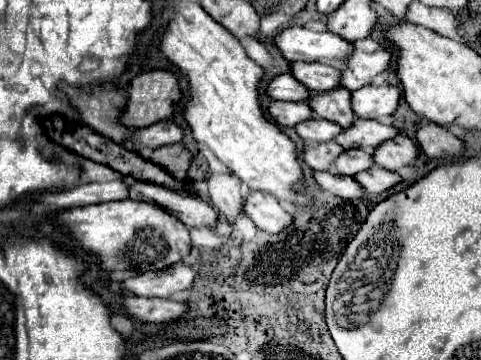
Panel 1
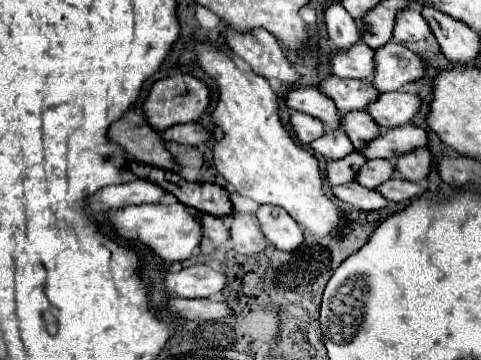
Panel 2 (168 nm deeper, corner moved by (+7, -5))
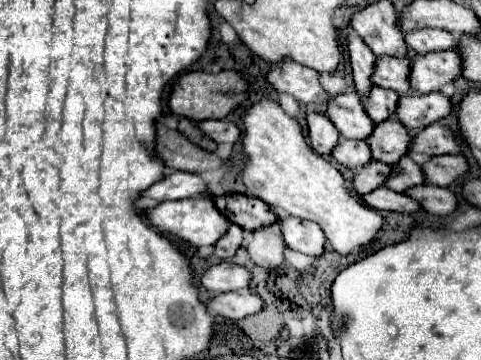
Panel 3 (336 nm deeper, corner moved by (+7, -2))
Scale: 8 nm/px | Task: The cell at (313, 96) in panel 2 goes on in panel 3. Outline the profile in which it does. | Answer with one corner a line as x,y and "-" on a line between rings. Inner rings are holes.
351,91
345,95
337,95
329,101
327,117
339,129
339,133
347,139
367,139
375,127
373,119
367,115
361,97

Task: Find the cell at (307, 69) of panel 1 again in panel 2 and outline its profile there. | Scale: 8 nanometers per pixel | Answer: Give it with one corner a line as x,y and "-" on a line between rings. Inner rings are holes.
333,74
321,80
317,88
323,94
329,94
337,110
341,110
343,114
349,110
365,110
365,106
373,102
379,94
369,80
349,80
349,78
337,78

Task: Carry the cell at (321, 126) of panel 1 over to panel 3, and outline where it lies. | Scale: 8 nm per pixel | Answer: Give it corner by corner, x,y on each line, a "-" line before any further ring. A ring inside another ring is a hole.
341,139
333,149
333,157
351,171
359,171
361,167
365,167
365,163
373,161
369,145
357,139

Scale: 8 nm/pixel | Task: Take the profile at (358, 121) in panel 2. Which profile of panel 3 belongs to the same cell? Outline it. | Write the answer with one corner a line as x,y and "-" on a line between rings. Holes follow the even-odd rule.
387,119
383,123
377,123
371,137
367,139
373,159
395,165
401,157
409,153
409,143
413,135
407,131
407,127
397,119

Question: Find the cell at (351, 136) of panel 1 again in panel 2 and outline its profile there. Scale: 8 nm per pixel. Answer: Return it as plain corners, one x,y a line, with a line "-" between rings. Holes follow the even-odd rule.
411,124
387,128
381,130
381,138
373,138
365,150
357,150
365,154
365,158
387,158
393,160
413,148
423,148
427,144
427,134
421,128
415,128

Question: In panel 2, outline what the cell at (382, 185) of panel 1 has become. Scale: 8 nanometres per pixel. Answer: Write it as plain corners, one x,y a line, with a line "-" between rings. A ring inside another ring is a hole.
389,178
389,182
383,182
383,186
377,186
377,190
389,202
405,202
421,196
425,192
425,186
413,184
403,178

